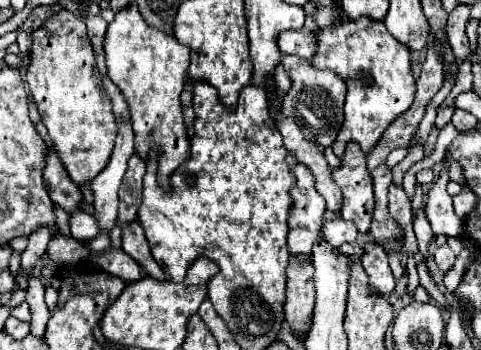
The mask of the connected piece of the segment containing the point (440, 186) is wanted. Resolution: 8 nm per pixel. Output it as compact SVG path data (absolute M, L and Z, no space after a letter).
M443 159L441 177L431 185L431 189L427 193L425 213L427 213L427 221L431 223L431 229L433 229L435 235L453 235L453 237L459 237L461 229L463 229L463 223L455 215L453 205L451 205L451 195L445 189L445 185L449 183L447 167L449 165Z

